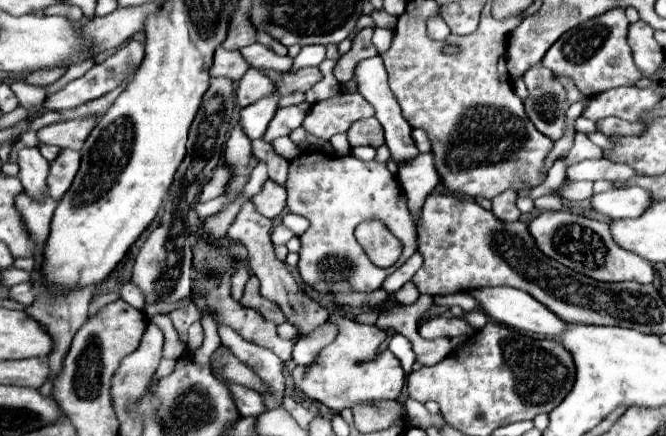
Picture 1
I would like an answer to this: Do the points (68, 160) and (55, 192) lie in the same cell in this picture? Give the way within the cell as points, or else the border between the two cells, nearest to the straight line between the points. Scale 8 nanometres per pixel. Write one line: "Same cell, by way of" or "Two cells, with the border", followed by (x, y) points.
Same cell, by way of (58, 189)

